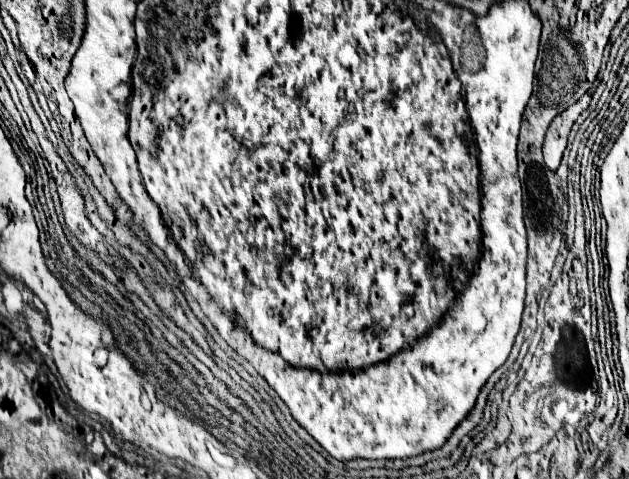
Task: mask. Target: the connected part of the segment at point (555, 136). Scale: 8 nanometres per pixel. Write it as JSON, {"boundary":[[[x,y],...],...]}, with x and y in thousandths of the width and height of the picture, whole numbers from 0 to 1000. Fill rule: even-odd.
{"boundary":[[[935,190],[913,219],[906,219],[900,232],[893,232],[878,253],[878,261],[871,265],[871,278],[868,278],[868,290],[865,290],[865,307],[862,307],[865,336],[868,336],[871,353],[878,353],[878,357],[887,353],[887,344],[893,336],[893,319],[900,311],[900,294],[903,294],[906,269],[909,269],[913,253],[919,248],[919,240],[935,228],[938,211],[941,211],[941,192]]]}

